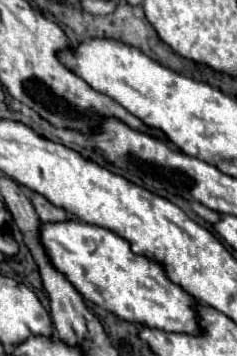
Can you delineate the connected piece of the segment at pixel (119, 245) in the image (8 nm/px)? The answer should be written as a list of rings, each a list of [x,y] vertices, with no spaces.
[[[77,219],[41,223],[39,241],[49,257],[49,263],[67,277],[67,281],[91,303],[115,313],[117,317],[157,327],[163,331],[197,333],[195,299],[179,285],[171,283],[163,267],[143,255],[135,255],[125,239],[117,233],[89,225]]]

